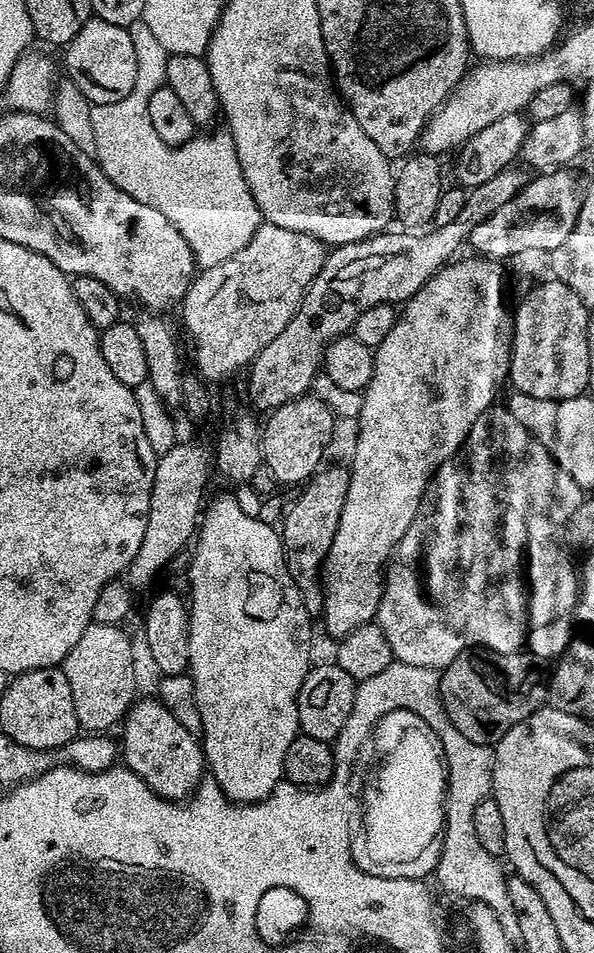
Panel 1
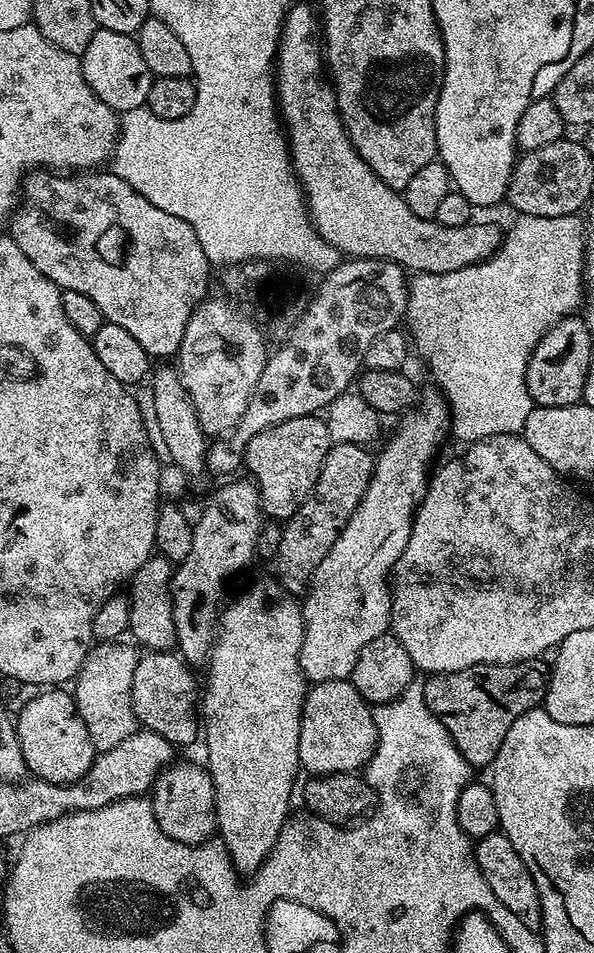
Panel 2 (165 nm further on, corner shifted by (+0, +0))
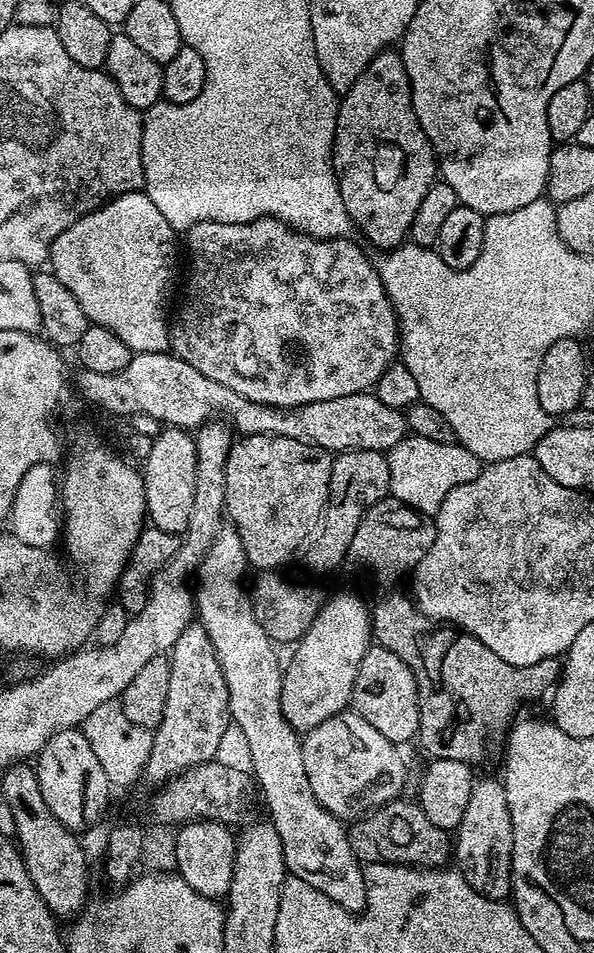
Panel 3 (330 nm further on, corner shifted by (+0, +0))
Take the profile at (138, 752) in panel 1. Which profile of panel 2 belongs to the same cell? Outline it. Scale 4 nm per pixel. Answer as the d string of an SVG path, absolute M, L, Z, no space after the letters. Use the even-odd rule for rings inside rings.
M173 762L156 778L150 789L152 813L161 830L183 844L202 844L213 839L216 827L216 795L207 767Z

